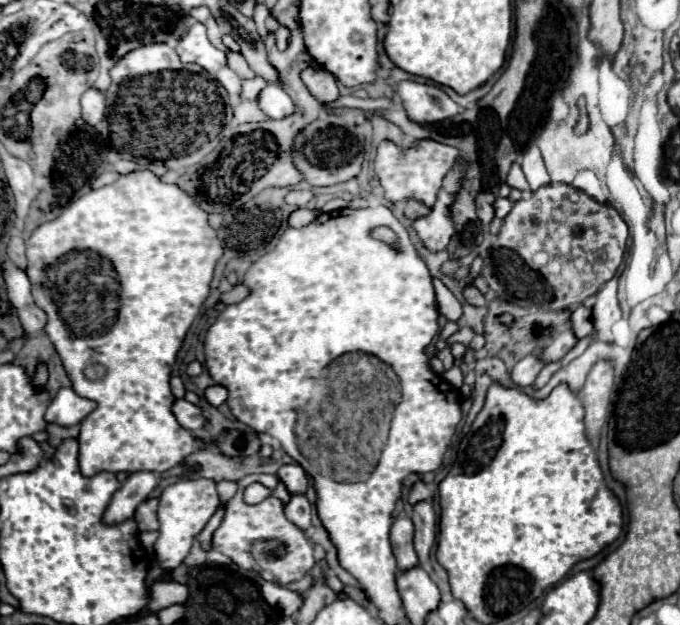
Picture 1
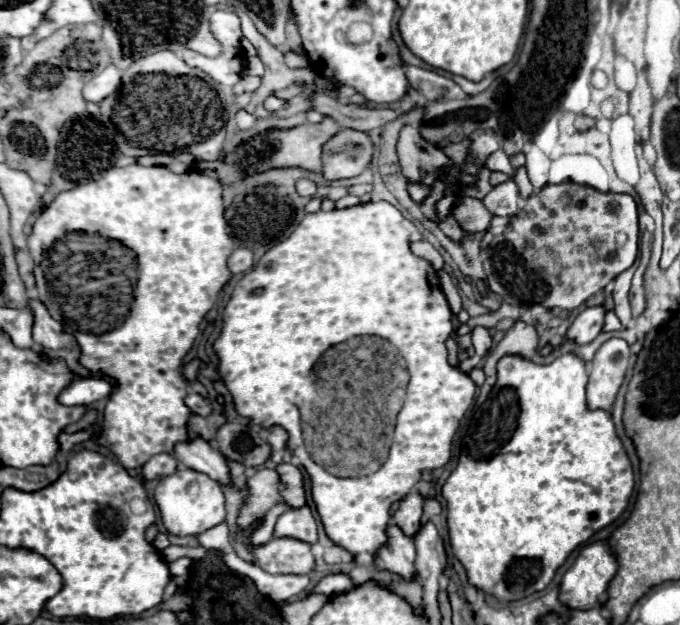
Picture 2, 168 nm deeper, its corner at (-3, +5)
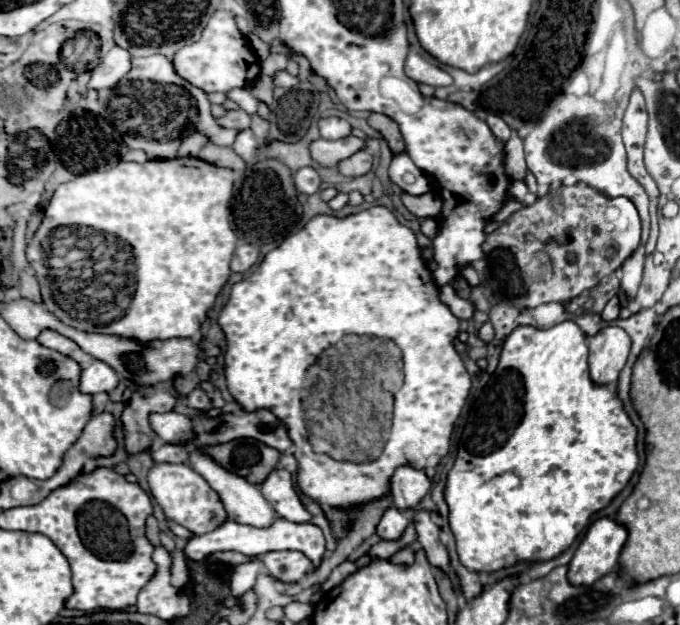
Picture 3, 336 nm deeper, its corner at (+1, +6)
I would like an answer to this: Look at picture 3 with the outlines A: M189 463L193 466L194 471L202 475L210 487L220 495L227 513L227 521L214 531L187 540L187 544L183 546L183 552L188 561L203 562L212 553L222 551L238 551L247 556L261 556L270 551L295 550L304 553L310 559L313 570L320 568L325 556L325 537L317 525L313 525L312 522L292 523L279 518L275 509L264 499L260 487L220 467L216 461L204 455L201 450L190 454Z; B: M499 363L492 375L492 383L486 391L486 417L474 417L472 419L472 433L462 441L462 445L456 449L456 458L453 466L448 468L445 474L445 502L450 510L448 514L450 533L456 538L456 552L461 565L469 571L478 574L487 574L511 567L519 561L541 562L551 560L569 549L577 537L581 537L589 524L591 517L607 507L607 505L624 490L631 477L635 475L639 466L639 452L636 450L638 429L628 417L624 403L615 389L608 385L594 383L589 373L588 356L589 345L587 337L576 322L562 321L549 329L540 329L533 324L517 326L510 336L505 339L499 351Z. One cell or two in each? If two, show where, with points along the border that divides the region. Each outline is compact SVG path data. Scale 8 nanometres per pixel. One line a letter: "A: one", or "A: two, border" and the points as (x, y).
A: two, border (278, 517), (272, 524), (264, 528), (231, 519), (227, 520)
B: one

